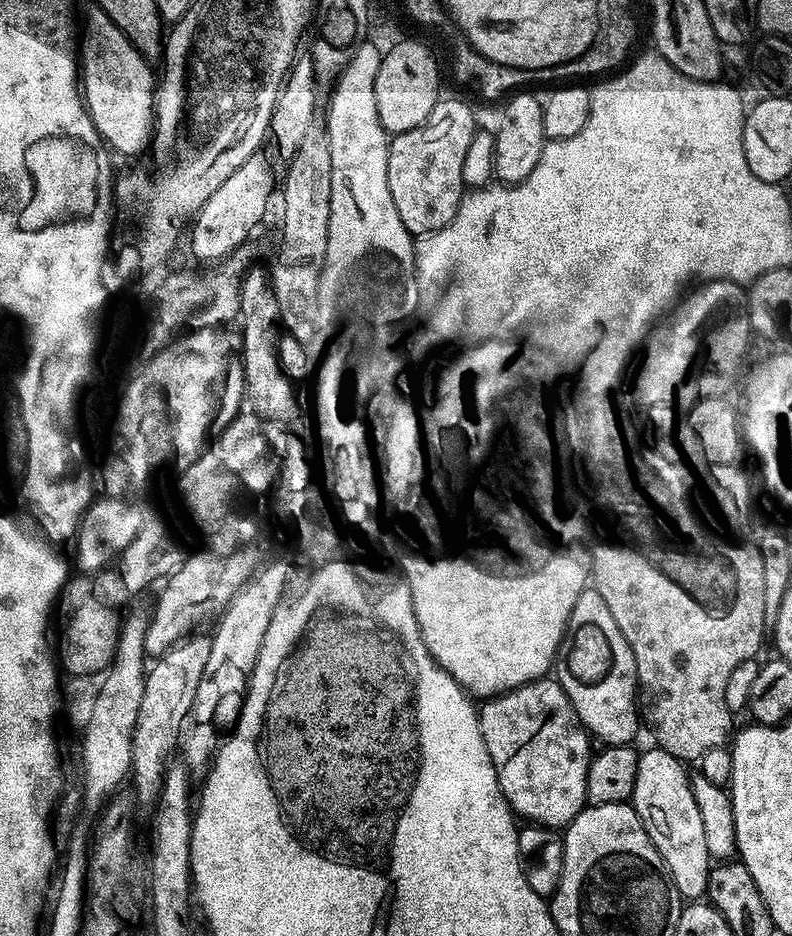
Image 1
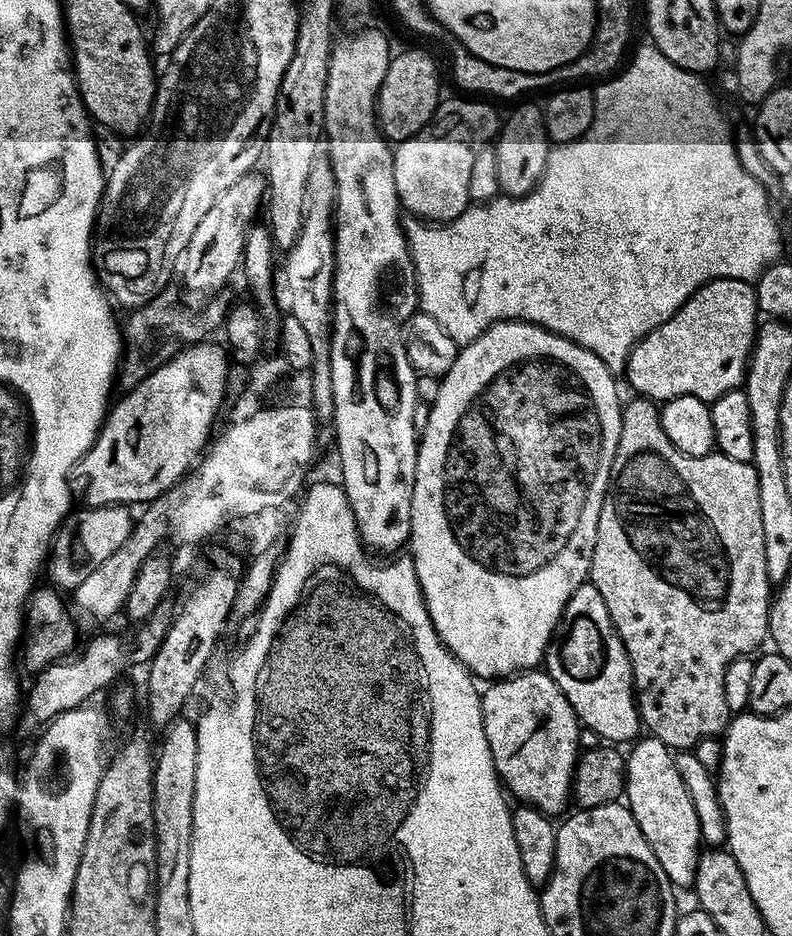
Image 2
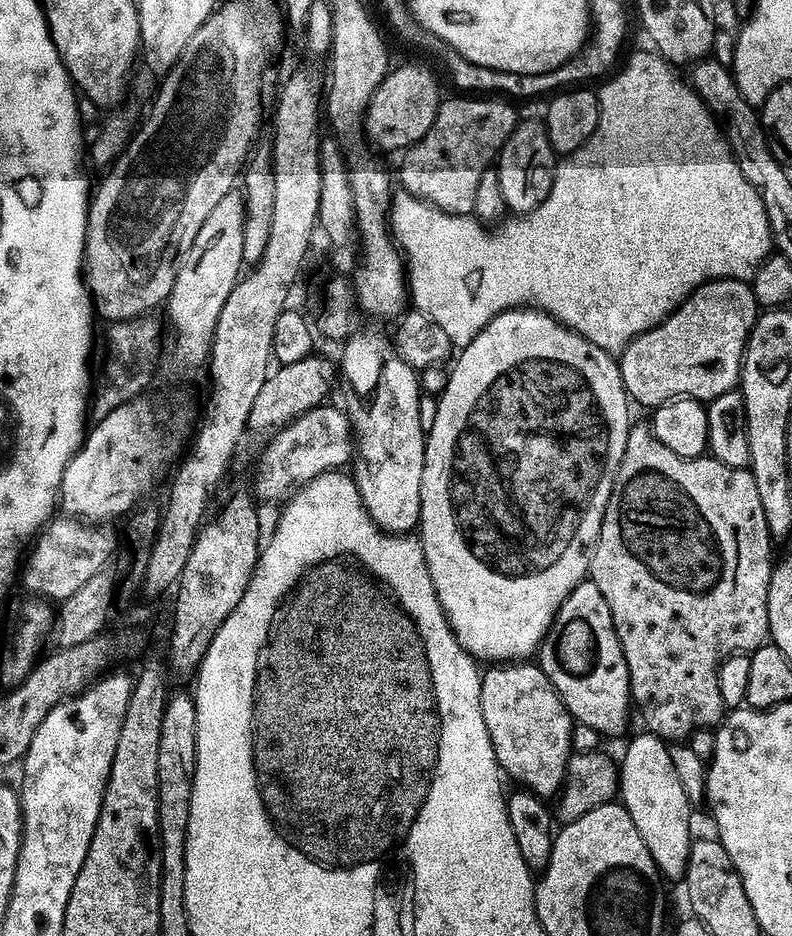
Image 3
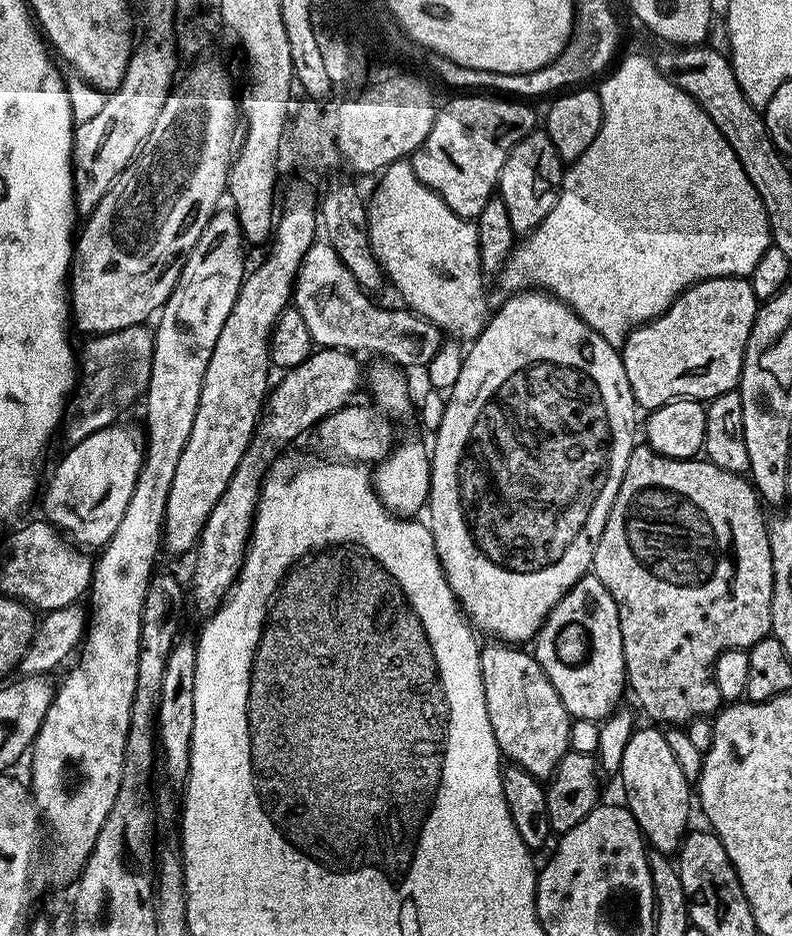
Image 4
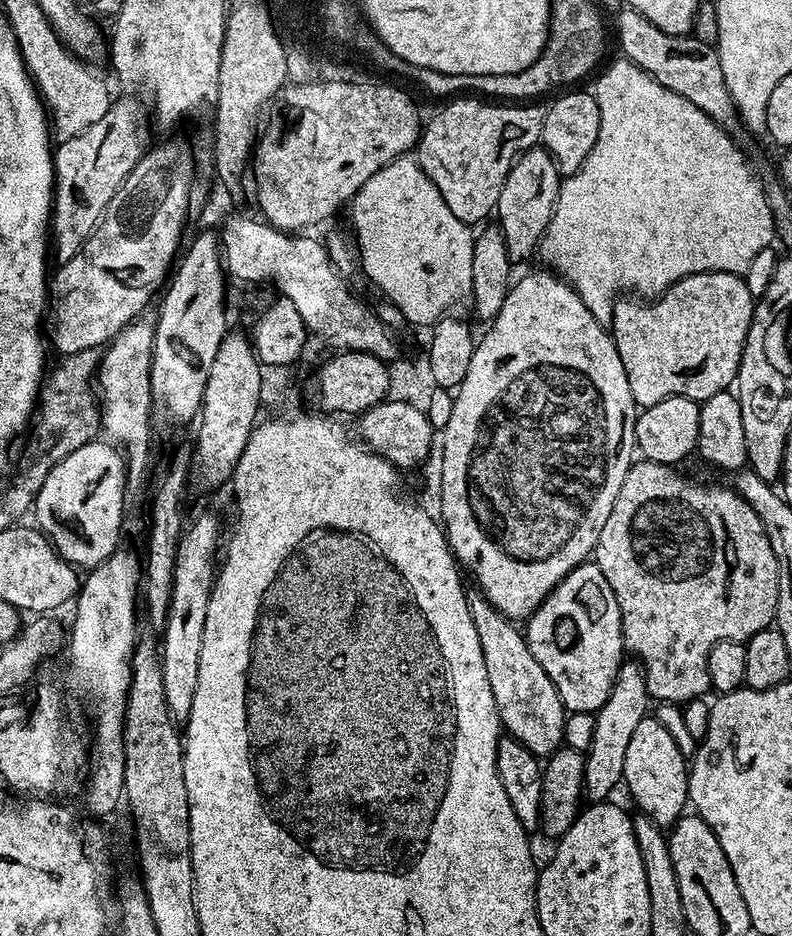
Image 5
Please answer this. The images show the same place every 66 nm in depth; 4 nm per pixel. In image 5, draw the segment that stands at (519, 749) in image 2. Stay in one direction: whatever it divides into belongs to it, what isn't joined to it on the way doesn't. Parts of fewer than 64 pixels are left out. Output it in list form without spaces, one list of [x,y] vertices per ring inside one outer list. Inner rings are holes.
[[[469,587],[466,595],[468,597],[470,618],[474,618],[474,626],[478,630],[478,642],[482,642],[482,654],[486,662],[486,678],[490,678],[490,694],[494,694],[496,714],[503,731],[507,735],[513,736],[518,742],[522,742],[522,746],[526,746],[526,750],[530,750],[537,758],[551,756],[557,748],[561,747],[564,738],[564,718],[566,715],[565,706],[560,700],[560,695],[554,686],[554,682],[546,674],[546,670],[542,670],[538,658],[534,658],[525,633],[521,629],[519,632],[516,629],[519,627],[509,620],[508,617],[503,616],[484,597],[479,587]]]

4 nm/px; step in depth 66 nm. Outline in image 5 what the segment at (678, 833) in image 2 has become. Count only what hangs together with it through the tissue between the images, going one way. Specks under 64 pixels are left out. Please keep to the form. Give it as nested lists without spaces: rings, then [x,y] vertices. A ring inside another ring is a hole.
[[[652,714],[645,716],[630,737],[630,747],[626,749],[623,787],[628,787],[632,800],[639,811],[649,816],[659,828],[668,830],[685,815],[688,798],[689,765],[674,738]]]

